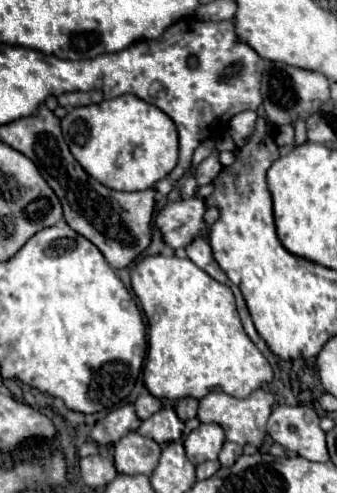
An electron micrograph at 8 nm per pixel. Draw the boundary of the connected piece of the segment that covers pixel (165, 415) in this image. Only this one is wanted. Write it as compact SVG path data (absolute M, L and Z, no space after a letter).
M163 407L159 413L145 419L141 423L141 427L137 429L137 433L147 437L147 439L153 439L159 445L163 445L163 443L171 443L171 441L181 439L183 429L185 429L185 425L177 417L175 409L173 407Z

